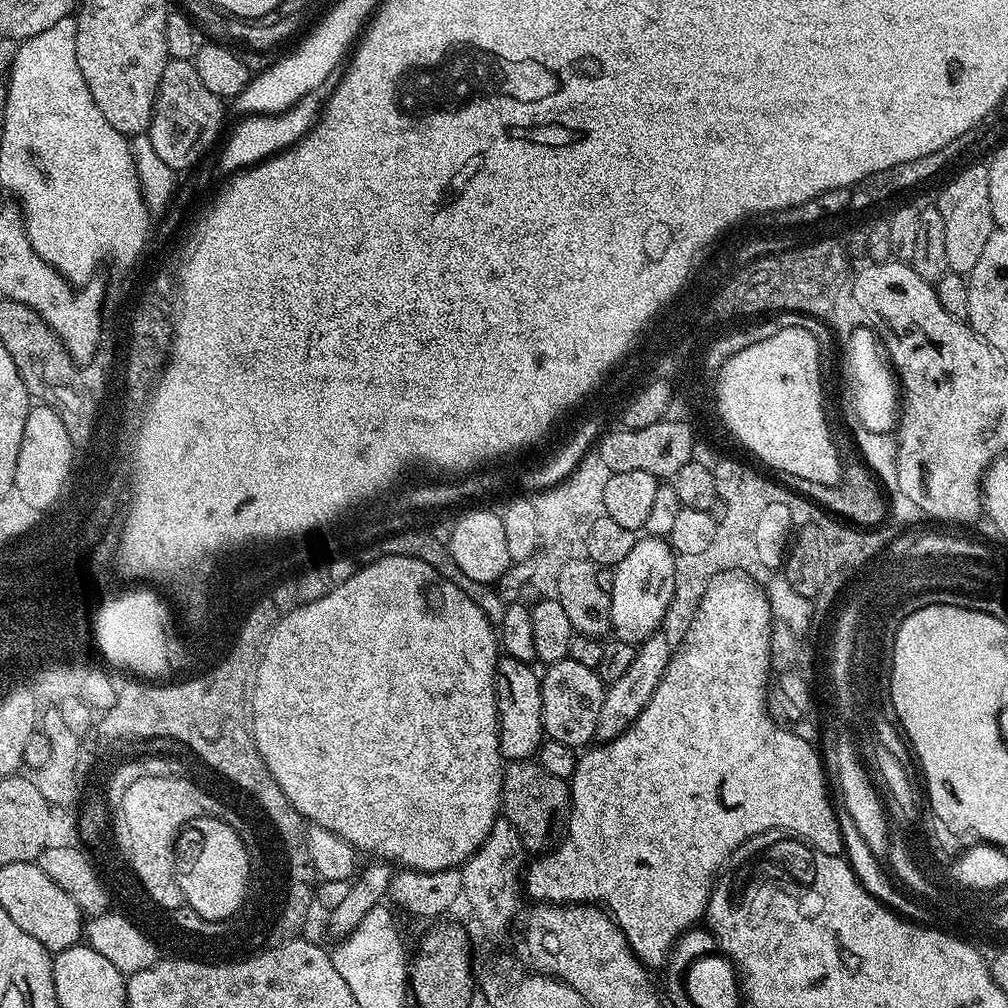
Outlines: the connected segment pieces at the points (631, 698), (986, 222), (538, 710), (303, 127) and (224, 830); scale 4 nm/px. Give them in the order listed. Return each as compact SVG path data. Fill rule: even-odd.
M663 634L651 636L636 649L636 657L627 667L625 674L617 681L609 683L604 689L602 711L598 713L598 726L595 739L603 742L618 738L642 714L644 707L650 702L654 690L658 690L658 682L666 674L668 664L672 660L673 644Z
M983 163L972 164L964 168L944 189L940 197L934 200L934 207L942 214L946 229L946 262L950 272L970 274L982 258L986 242L997 227L994 214L990 214L990 178L988 169Z
M505 655L496 661L496 718L500 726L500 754L505 761L535 757L546 739L540 676L534 669L532 664Z
M325 87L318 88L308 95L304 95L295 106L278 114L257 114L247 115L240 120L240 124L235 128L230 136L230 140L225 144L222 154L218 160L218 166L224 176L252 167L259 164L269 156L276 155L277 152L291 147L300 140L312 128L319 119L323 106L327 101L328 92Z
M213 816L194 818L189 824L185 824L183 832L176 839L176 881L184 895L184 903L206 920L216 920L219 916L227 915L239 904L245 876L245 857L241 843L242 838L225 820Z

